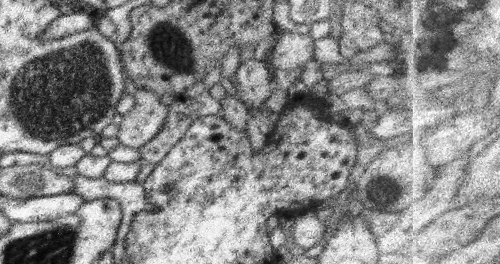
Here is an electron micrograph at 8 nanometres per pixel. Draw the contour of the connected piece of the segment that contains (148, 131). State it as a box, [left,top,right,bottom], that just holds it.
[117,89,168,149]

